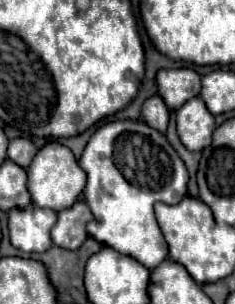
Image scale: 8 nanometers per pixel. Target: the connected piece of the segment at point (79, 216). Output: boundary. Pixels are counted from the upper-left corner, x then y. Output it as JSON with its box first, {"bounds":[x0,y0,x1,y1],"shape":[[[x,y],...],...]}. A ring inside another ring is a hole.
{"bounds":[51,200,91,250],"shape":[[[77,200],[71,208],[65,208],[57,214],[57,224],[51,230],[51,238],[53,244],[67,248],[67,250],[75,250],[83,244],[83,240],[87,238],[87,230],[85,224],[91,220],[91,210],[85,202]]]}

